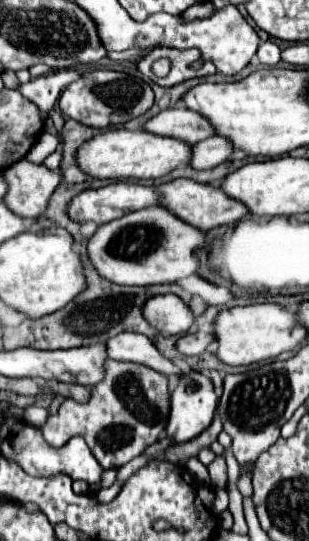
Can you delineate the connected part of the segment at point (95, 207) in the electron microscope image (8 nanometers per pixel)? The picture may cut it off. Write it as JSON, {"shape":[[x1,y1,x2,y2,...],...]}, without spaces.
{"shape":[[114,182,98,190,80,192,70,200,66,212,74,222,92,220,96,224,104,224,154,204,158,204,158,192,152,186]]}

